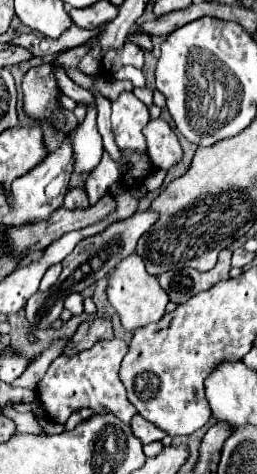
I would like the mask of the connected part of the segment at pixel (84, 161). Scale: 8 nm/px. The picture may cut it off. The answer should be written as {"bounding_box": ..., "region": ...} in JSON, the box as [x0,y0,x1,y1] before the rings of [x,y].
{"bounding_box":[71,106,103,174],"region":[[[87,106],[87,116],[85,120],[71,132],[71,140],[73,140],[73,158],[75,158],[75,174],[81,172],[91,172],[103,154],[103,142],[99,138],[97,126],[95,126],[95,116],[97,110],[95,106]]]}

